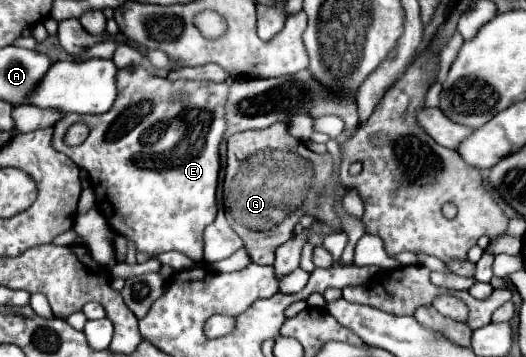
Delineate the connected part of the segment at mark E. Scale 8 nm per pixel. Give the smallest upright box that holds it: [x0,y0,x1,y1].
[53,66,229,262]

